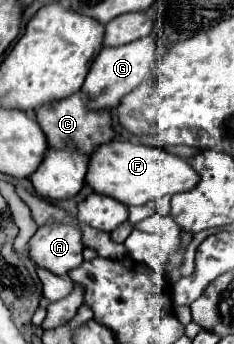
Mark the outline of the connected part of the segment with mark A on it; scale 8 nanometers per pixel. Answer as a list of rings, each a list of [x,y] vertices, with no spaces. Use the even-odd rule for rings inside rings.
[[[51,223],[43,225],[37,229],[37,233],[29,241],[29,257],[33,263],[39,267],[51,269],[55,275],[67,275],[69,269],[75,269],[77,265],[83,263],[83,239],[81,239],[81,229],[71,225],[71,223]]]

